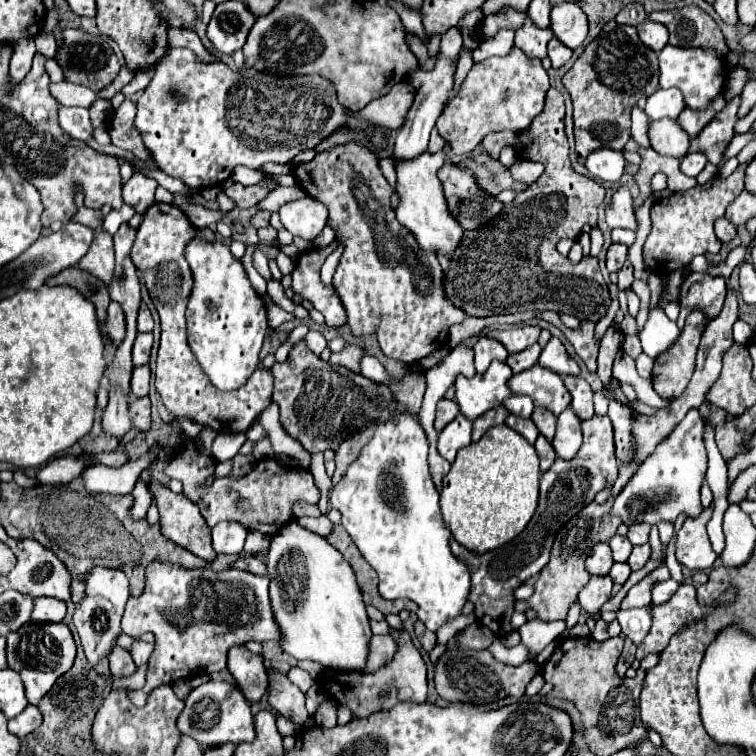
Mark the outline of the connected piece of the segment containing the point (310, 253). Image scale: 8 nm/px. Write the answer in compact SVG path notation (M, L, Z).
M337 241L325 248L312 248L303 251L297 261L295 269L291 273L291 289L307 299L323 317L327 327L341 327L347 323L347 315L343 305L337 299L337 293L331 287L325 287L319 277L319 269L325 261L325 257L336 249Z

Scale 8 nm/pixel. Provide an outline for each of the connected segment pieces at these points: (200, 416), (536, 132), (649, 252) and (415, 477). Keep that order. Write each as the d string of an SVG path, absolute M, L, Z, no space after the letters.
M153 203L143 215L143 221L137 227L135 243L131 247L131 261L143 273L147 291L161 319L161 345L155 369L155 389L159 391L165 407L175 417L187 417L217 433L233 431L231 425L235 423L235 433L245 433L253 425L253 421L271 405L273 373L271 369L263 367L263 363L259 363L255 373L243 387L231 393L223 393L221 389L215 389L215 385L211 385L211 381L207 381L207 375L199 369L199 363L195 361L195 355L187 345L185 327L185 303L193 287L193 275L189 263L185 261L183 249L195 235L207 237L209 241L215 239L213 231L209 229L203 229L203 233L199 233L199 229L189 223L181 209L167 203Z
M551 87L545 97L545 109L541 111L541 115L535 117L535 121L531 123L531 129L523 129L523 133L515 133L515 131L489 133L481 141L481 149L491 159L499 159L501 149L509 145L515 151L521 151L521 159L543 163L545 171L531 187L527 187L509 205L505 205L503 213L499 213L499 217L493 217L487 225L483 225L479 229L473 229L473 231L465 229L459 249L455 249L455 253L451 253L449 269L443 271L443 275L445 275L443 287L445 287L447 299L471 317L489 317L489 315L499 315L499 313L551 309L557 313L575 315L579 321L591 319L597 323L605 315L605 311L611 303L607 285L599 271L597 257L587 255L577 265L573 265L555 249L555 243L559 239L577 239L581 233L581 227L585 227L589 223L597 225L597 207L605 199L605 189L599 183L573 171L571 161L569 161L569 145L567 145L565 131L563 131L563 117L565 117L563 95L555 87Z
M747 163L739 165L727 179L713 177L705 185L697 185L689 191L673 193L667 199L655 201L655 205L651 207L651 233L643 245L645 265L653 273L677 271L677 269L687 267L691 263L691 259L697 255L719 253L721 241L713 233L713 223L715 223L715 219L723 217L729 201L735 199L745 189L743 187L745 167L747 167Z
M411 411L397 413L391 421L377 425L373 439L361 449L359 457L347 467L343 479L333 485L329 503L333 509L341 511L341 525L365 557L365 561L377 571L379 575L379 593L385 599L399 599L409 597L417 603L417 617L425 623L427 629L439 629L449 619L461 615L461 609L469 595L469 569L467 565L459 563L451 549L449 539L451 533L443 525L441 507L439 507L439 493L429 475L427 465L427 451L429 441L419 425L419 419Z

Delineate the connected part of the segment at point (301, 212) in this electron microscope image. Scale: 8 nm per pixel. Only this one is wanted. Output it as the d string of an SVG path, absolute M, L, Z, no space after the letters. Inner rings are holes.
M313 197L297 199L279 209L283 227L295 237L313 241L327 225L327 209Z

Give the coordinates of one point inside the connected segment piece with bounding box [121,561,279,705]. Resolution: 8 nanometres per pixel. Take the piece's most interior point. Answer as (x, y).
(195, 614)

